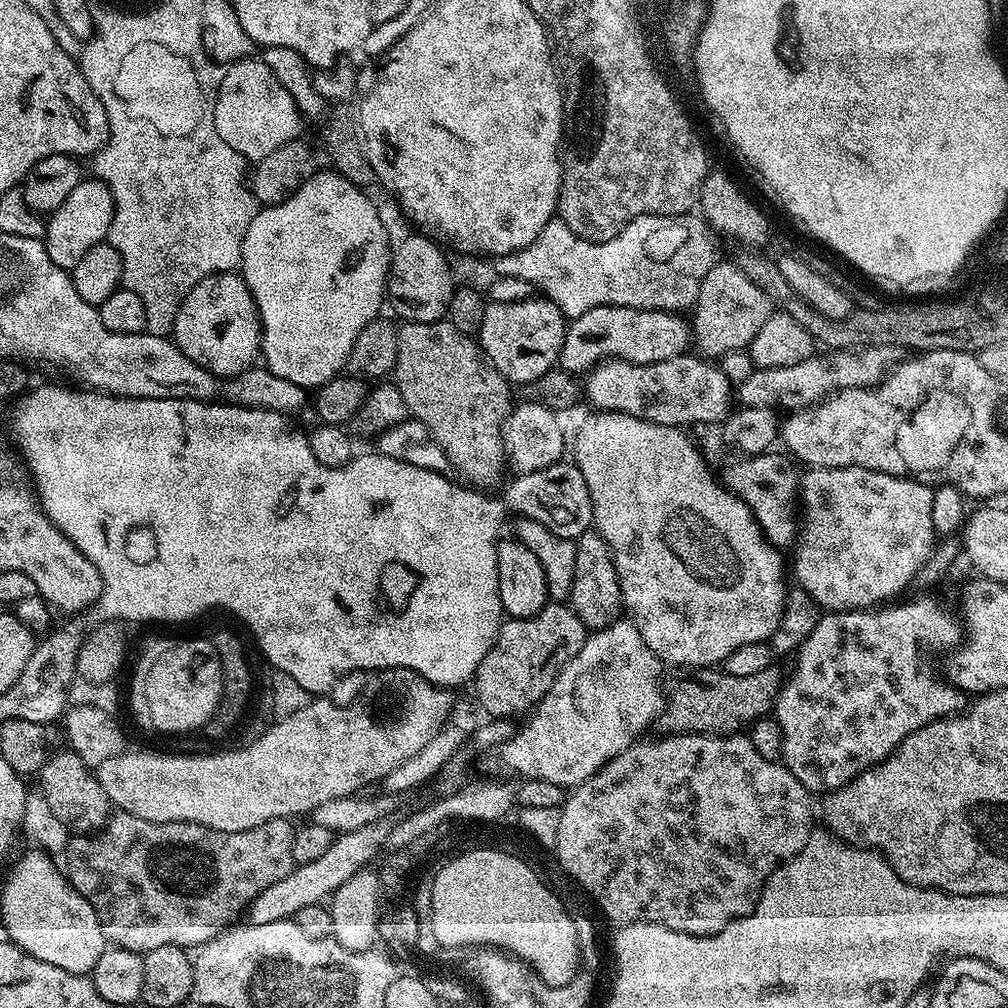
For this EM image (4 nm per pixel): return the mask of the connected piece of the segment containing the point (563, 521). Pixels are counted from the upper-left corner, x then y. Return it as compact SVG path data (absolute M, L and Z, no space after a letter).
M561 460L512 480L502 498L494 494L487 497L498 508L498 522L501 526L507 523L510 511L514 516L541 522L559 537L576 539L591 529L593 523L589 487L575 463Z

